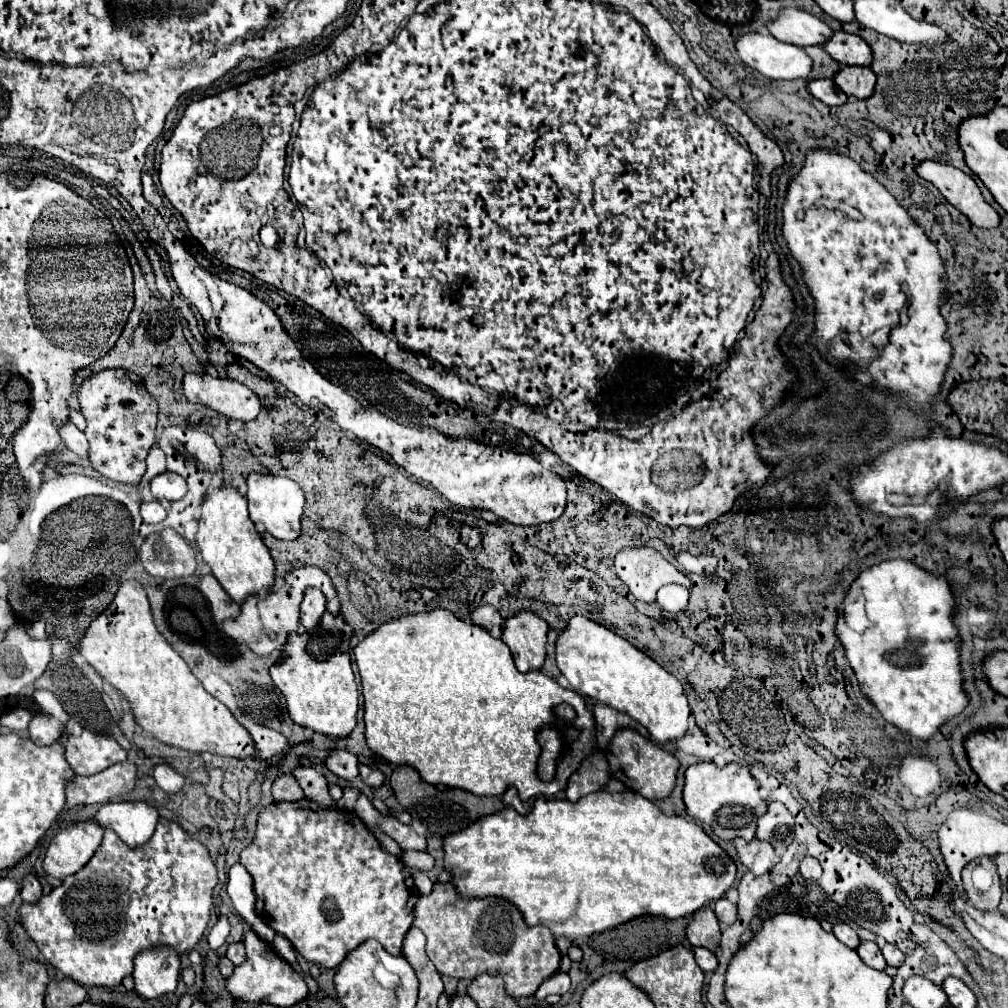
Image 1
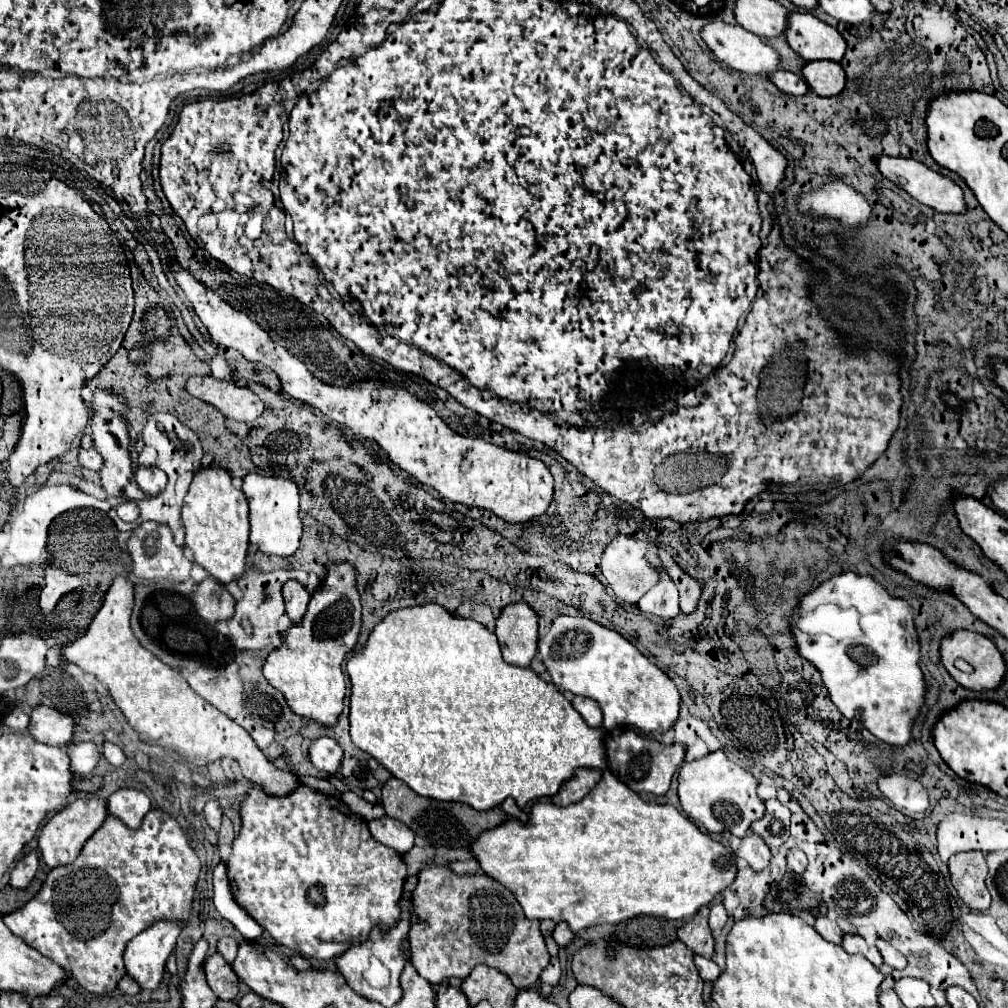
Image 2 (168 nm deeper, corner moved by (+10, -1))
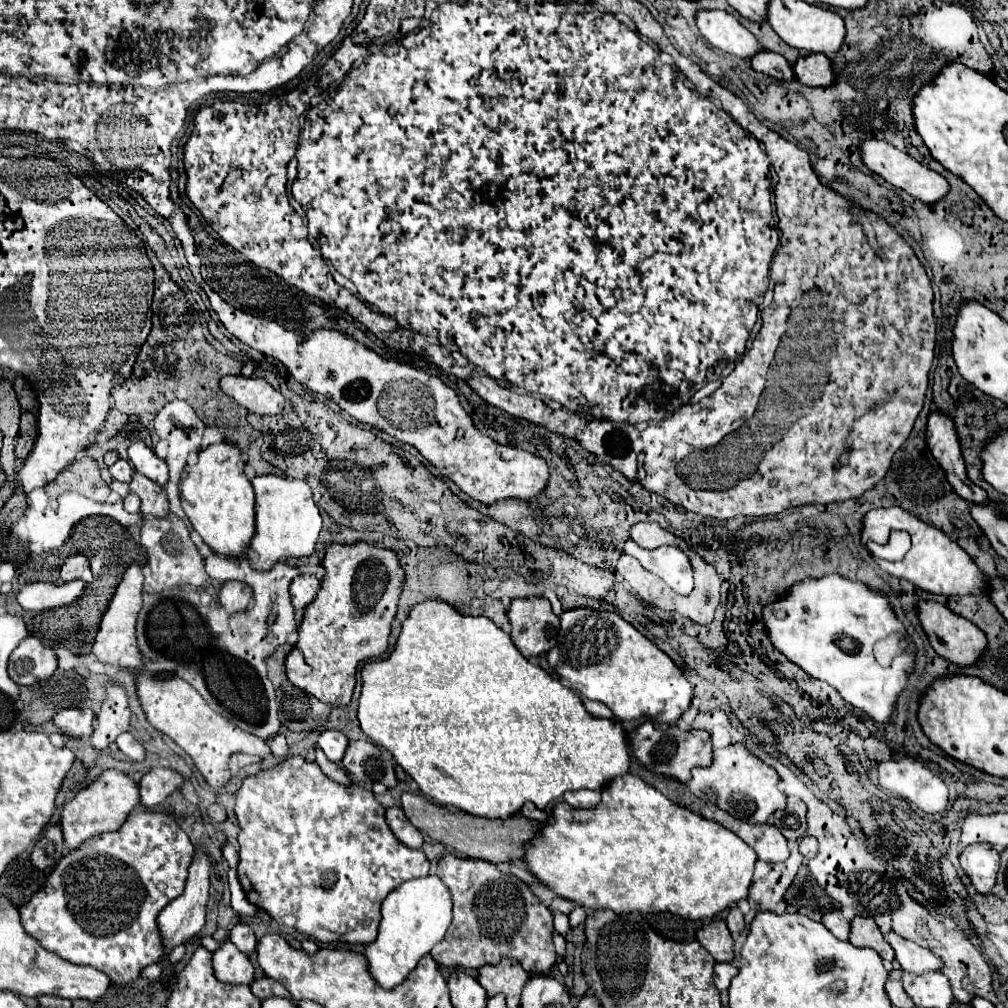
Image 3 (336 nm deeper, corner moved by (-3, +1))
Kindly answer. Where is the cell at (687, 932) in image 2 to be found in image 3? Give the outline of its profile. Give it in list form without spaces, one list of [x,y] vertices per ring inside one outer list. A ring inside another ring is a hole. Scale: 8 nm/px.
[[[712,921],[704,925],[702,929],[698,929],[696,939],[718,963],[730,963],[734,959],[732,937],[724,921]]]

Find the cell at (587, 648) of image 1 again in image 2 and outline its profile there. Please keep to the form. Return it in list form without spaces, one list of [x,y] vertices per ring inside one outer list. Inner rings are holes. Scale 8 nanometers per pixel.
[[[557,617],[539,639],[539,653],[553,683],[561,691],[595,699],[603,711],[603,727],[635,727],[643,733],[665,733],[679,717],[679,691],[657,665],[641,655],[619,633],[585,617]],[[559,651],[583,651],[577,657],[559,657]]]

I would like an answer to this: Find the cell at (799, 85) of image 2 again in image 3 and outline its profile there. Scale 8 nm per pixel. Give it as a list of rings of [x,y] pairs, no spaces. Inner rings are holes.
[[[758,51],[756,55],[752,55],[750,59],[750,65],[754,71],[758,73],[764,73],[764,75],[770,75],[774,79],[794,79],[794,73],[792,73],[792,67],[790,63],[778,55],[778,53],[772,53],[772,51]]]

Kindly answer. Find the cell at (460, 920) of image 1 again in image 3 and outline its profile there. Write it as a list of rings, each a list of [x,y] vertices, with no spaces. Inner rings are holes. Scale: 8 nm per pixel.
[[[444,855],[436,875],[452,893],[452,923],[444,939],[430,951],[434,961],[454,969],[480,969],[486,963],[498,965],[502,957],[520,961],[530,975],[546,975],[556,963],[552,943],[552,911],[514,875],[502,873],[496,865],[476,859]]]

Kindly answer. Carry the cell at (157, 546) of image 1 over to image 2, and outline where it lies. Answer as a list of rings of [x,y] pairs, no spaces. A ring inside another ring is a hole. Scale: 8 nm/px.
[[[141,523],[129,537],[129,553],[133,559],[133,573],[141,579],[173,579],[173,581],[187,581],[191,571],[191,561],[185,557],[183,547],[175,545],[173,535],[167,525],[159,523]]]

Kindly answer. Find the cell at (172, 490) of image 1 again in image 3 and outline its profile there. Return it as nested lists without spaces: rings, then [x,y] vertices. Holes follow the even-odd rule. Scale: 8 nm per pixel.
[[[134,441],[128,447],[128,459],[132,461],[134,469],[142,473],[144,477],[152,479],[158,485],[166,485],[168,481],[168,465],[164,459],[160,459],[150,447],[144,445],[144,441]]]

